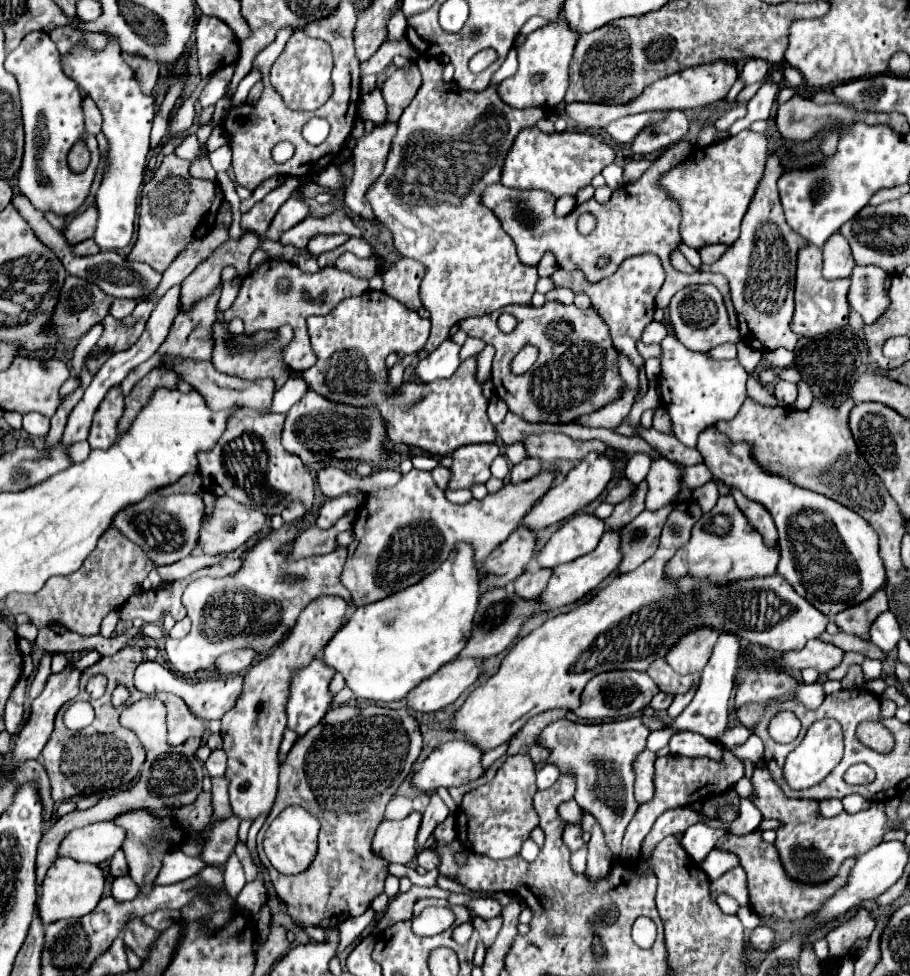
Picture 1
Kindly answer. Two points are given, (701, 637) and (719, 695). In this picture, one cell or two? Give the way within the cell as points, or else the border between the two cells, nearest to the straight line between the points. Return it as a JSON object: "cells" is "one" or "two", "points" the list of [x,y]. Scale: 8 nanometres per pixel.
{"cells":"two","points":[[701,673],[702,670],[706,667],[706,664],[709,662],[710,656],[712,655],[719,634]]}

